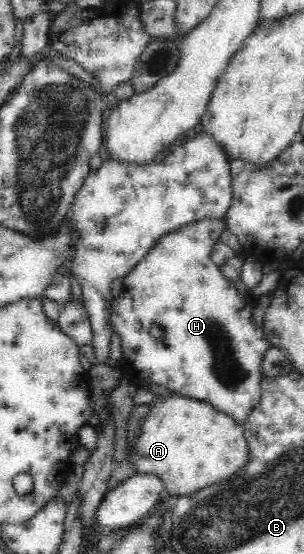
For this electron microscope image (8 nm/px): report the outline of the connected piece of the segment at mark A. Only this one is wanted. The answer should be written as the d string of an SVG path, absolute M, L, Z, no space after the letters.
M182 396L182 397L166 397L166 399L156 399L152 403L152 411L150 415L146 417L144 421L144 427L140 429L140 439L136 441L136 447L134 447L136 455L132 457L135 469L138 469L137 473L152 473L157 475L159 479L162 480L164 491L168 492L170 496L182 496L190 495L192 492L200 490L200 488L205 487L208 484L217 483L220 480L224 480L228 476L232 476L234 472L237 472L247 460L248 456L248 444L245 441L244 430L241 429L241 424L236 423L235 419L232 419L229 415L218 411L212 404L204 402L203 400L192 399L191 396Z

